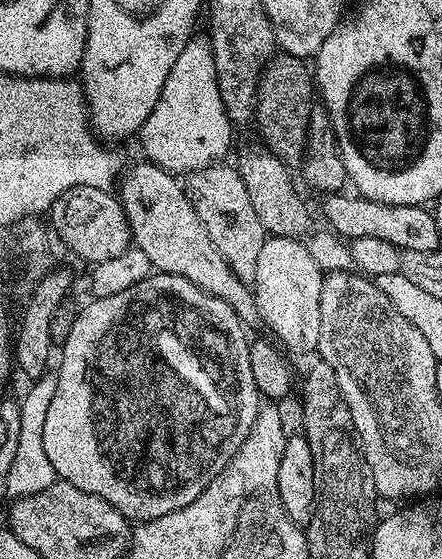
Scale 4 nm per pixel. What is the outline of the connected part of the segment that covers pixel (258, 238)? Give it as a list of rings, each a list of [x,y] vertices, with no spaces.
[[[215,162],[209,168],[199,168],[198,171],[189,173],[188,180],[190,180],[188,195],[194,201],[194,209],[208,238],[212,238],[212,246],[216,246],[224,262],[228,262],[236,278],[240,278],[247,286],[253,285],[256,278],[256,258],[260,255],[260,246],[264,246],[268,233],[260,226],[260,218],[256,218],[256,210],[252,210],[248,190],[240,178],[237,167],[230,165],[229,168],[226,162]]]

